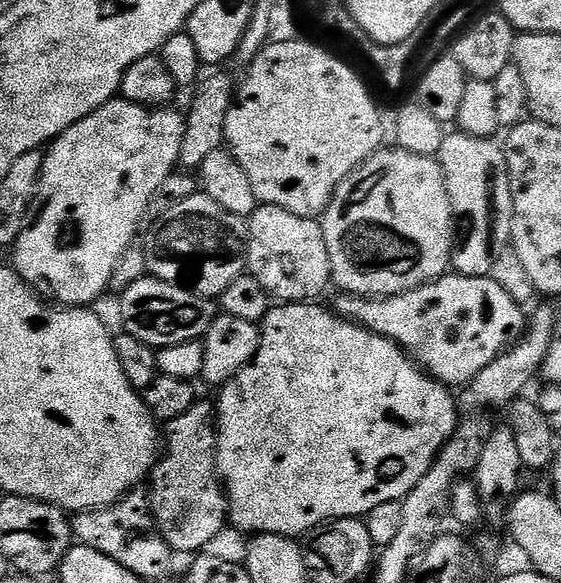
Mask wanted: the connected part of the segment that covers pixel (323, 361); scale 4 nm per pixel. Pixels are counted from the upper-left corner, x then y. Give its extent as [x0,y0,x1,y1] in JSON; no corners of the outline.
[215,302,459,539]

